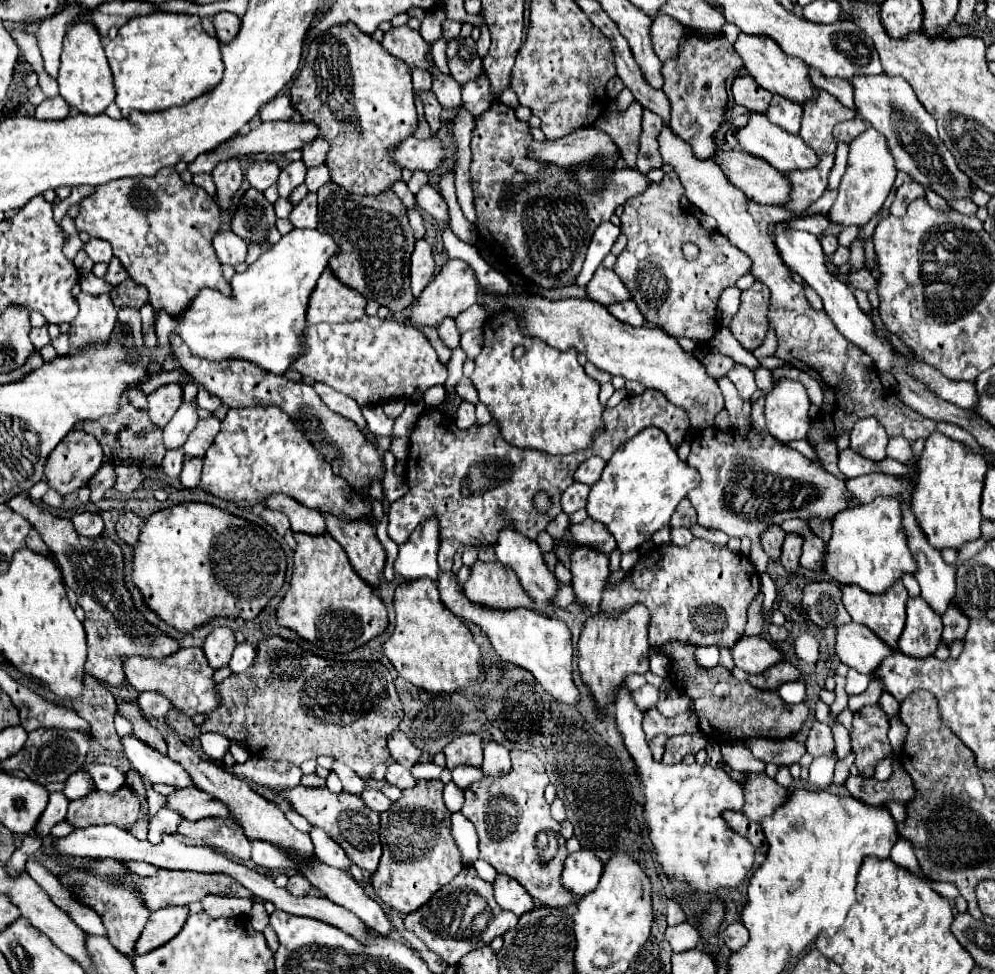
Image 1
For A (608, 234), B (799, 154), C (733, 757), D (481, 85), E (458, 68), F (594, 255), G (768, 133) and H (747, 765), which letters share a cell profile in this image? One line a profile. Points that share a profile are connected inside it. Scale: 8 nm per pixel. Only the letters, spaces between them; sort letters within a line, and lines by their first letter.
A F
B G
C H
D
E

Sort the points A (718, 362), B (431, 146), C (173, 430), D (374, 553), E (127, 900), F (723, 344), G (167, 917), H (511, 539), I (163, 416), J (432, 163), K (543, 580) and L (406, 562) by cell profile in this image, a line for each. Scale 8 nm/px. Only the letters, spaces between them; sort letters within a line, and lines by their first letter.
A
B J
C
D
E
F
G
H K
I
L

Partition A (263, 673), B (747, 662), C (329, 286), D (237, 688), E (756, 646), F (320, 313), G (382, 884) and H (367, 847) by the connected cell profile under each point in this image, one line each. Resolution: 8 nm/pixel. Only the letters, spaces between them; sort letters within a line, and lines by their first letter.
A D
B E
C F
G
H

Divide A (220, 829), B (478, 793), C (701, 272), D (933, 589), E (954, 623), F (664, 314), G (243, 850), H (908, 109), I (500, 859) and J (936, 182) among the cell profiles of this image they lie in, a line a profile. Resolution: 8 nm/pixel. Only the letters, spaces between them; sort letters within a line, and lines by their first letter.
A G
B I
C F
D
E
H J

